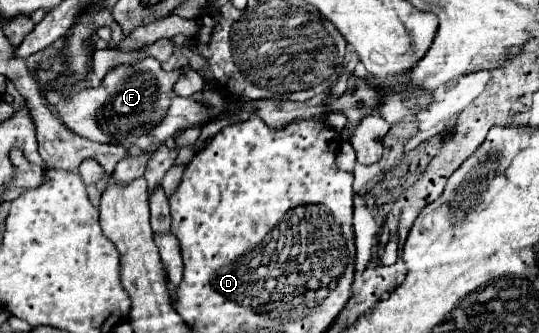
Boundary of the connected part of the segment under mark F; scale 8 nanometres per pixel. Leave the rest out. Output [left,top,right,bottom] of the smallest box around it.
[44,57,182,145]

